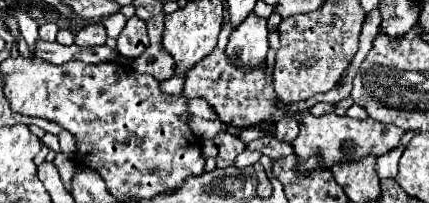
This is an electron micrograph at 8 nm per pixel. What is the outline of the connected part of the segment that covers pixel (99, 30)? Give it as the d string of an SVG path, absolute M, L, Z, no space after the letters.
M87 24L75 34L75 44L79 46L99 46L105 44L105 40L107 40L107 32L103 24Z

